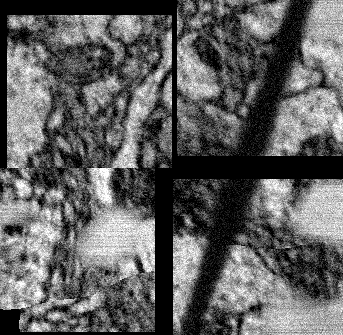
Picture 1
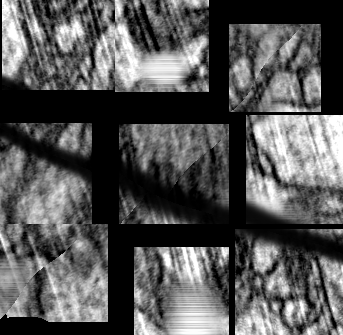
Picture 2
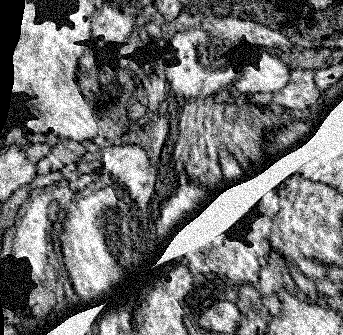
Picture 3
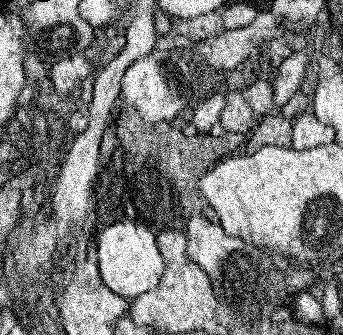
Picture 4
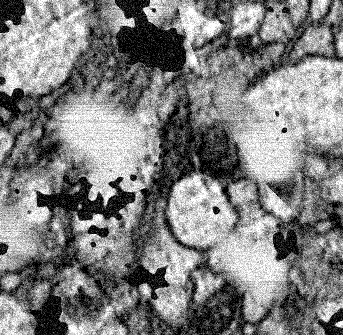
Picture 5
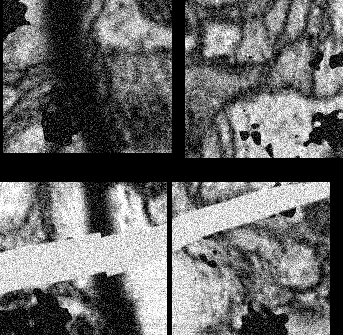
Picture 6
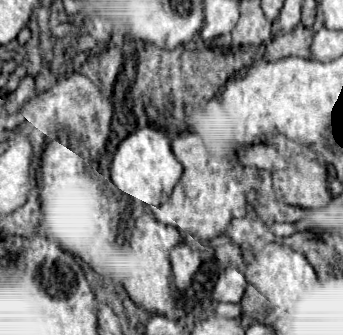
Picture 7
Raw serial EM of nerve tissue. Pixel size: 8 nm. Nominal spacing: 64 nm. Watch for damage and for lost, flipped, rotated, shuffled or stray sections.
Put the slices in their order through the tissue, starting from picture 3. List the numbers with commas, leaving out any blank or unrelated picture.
3, 7, 6, 5, 2, 4, 1

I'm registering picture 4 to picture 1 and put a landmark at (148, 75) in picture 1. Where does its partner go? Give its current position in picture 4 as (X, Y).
(113, 61)

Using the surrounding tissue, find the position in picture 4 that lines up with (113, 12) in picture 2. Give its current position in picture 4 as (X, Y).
(117, 50)

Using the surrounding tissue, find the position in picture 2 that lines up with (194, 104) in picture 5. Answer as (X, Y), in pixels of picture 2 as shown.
(137, 151)

